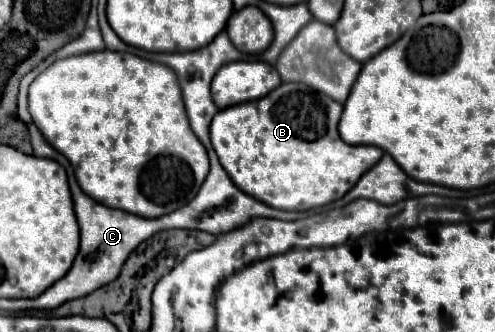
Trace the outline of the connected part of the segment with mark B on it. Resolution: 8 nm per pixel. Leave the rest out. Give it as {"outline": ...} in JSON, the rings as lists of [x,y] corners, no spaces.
{"outline":[[[283,82],[275,92],[263,96],[263,100],[251,100],[247,104],[235,104],[223,108],[213,116],[211,142],[219,156],[221,166],[231,180],[249,196],[279,210],[309,210],[339,200],[359,176],[367,172],[381,156],[383,150],[375,146],[351,146],[339,138],[337,122],[341,116],[339,102],[325,94],[311,90],[307,84]]]}

